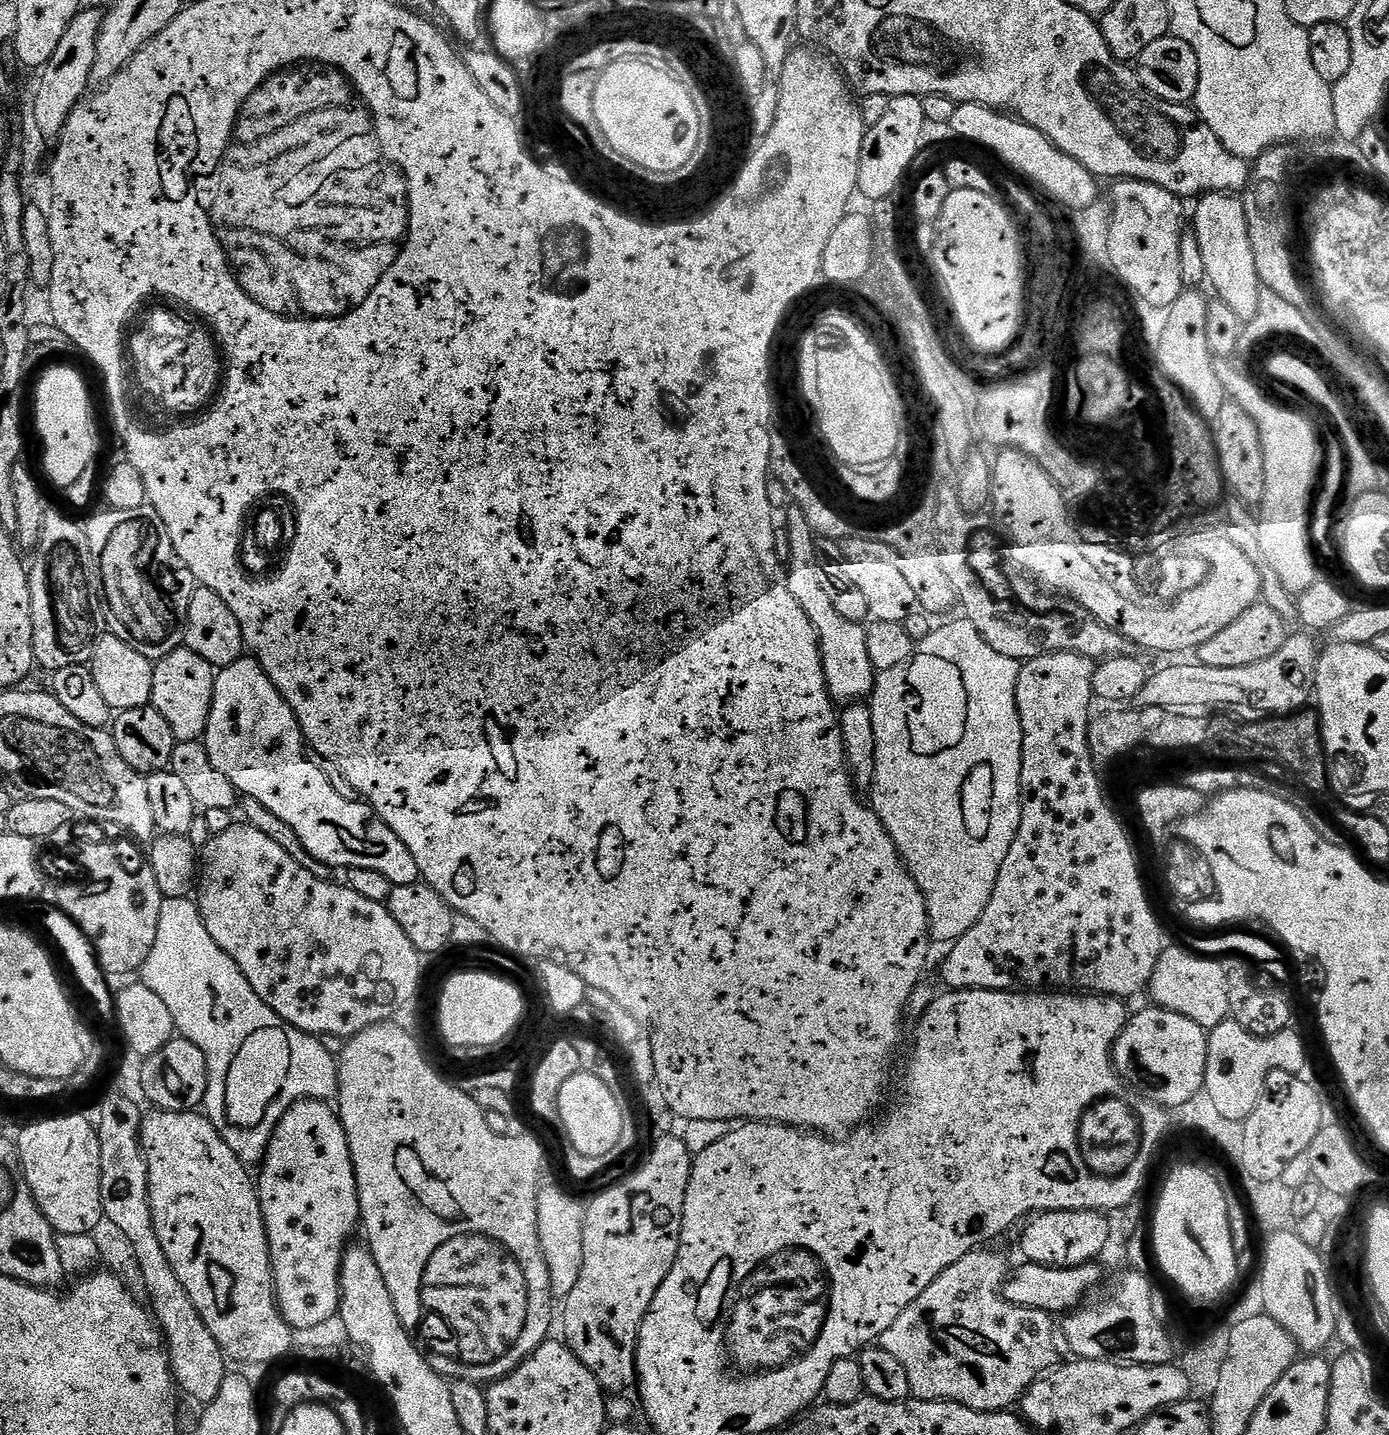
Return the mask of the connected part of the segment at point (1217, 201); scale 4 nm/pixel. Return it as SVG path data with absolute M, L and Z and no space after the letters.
M1208 192L1199 197L1194 231L1206 268L1207 283L1217 292L1219 303L1230 306L1242 322L1254 319L1262 291L1254 253L1250 246L1244 201L1239 195Z

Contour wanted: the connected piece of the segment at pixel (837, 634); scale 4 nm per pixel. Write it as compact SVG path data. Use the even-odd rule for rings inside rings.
M792 506L788 510L786 579L794 598L798 598L802 610L806 610L820 639L820 657L828 694L840 706L867 701L871 697L878 673L870 662L870 650L866 650L865 625L850 618L842 618L842 614L838 614L832 601L832 592L824 585L824 566L816 555L817 537L813 535L800 509Z

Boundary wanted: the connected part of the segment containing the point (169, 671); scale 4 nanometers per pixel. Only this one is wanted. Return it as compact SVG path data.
M183 646L155 661L152 669L151 707L156 708L162 718L166 718L177 741L196 742L203 737L210 718L216 674L217 669L206 662L206 658Z

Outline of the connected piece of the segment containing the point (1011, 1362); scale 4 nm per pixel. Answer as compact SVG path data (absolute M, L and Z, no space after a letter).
M974 1250L970 1254L958 1258L958 1262L954 1262L954 1266L942 1270L942 1274L938 1274L938 1278L934 1278L934 1282L930 1282L928 1289L910 1307L902 1310L902 1314L896 1319L894 1326L890 1326L890 1330L886 1330L880 1335L879 1347L886 1349L890 1354L894 1354L894 1358L898 1358L898 1362L902 1362L902 1366L906 1366L906 1374L910 1378L910 1386L912 1387L911 1395L915 1399L951 1400L953 1404L961 1404L975 1412L1003 1412L1011 1409L1012 1403L1015 1400L1017 1403L1035 1380L1057 1367L1056 1340L1058 1344L1058 1328L1057 1325L1056 1328L1052 1325L1053 1317L1049 1313L1039 1312L1037 1308L1023 1308L1004 1299L1002 1285L1009 1275L1010 1267L1008 1268L1007 1262L998 1253L988 1251Z

